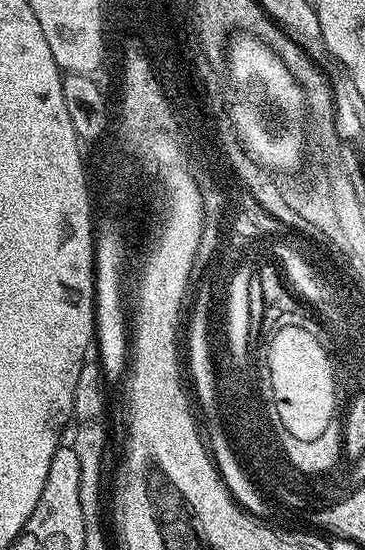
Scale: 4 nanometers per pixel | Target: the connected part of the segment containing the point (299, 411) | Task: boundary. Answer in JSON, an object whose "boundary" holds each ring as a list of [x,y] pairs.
{"boundary":[[[283,326],[279,334],[273,337],[274,343],[266,349],[266,364],[279,418],[295,438],[318,439],[338,413],[338,409],[332,405],[332,373],[328,373],[325,353],[318,338],[301,326]]]}

